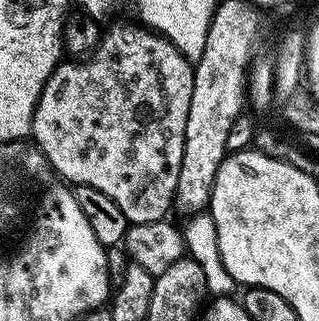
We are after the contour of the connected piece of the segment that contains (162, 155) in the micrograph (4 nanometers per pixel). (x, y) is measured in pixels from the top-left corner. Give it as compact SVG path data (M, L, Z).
M140 24L113 25L104 30L97 48L84 59L62 59L58 61L55 71L47 79L43 91L37 100L35 115L33 116L33 131L31 134L36 148L46 159L48 168L58 173L58 178L72 183L74 186L86 185L95 187L95 191L103 191L123 211L127 220L135 225L162 220L165 213L175 205L177 184L179 183L179 167L183 167L183 143L187 131L187 111L191 107L191 87L193 86L193 65L188 57L184 57L176 47L170 43L168 37L153 32L152 29Z

